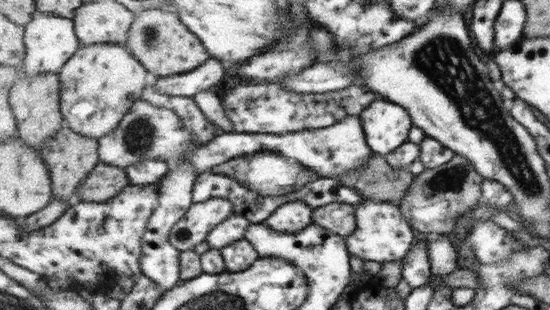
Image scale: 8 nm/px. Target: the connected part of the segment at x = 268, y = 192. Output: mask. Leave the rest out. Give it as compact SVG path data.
M257 152L255 154L245 154L243 158L229 160L221 166L215 166L213 172L219 172L219 175L232 177L241 181L249 189L259 192L263 197L281 197L287 194L301 190L310 182L315 182L320 176L317 172L305 168L294 159L286 158L275 152Z

